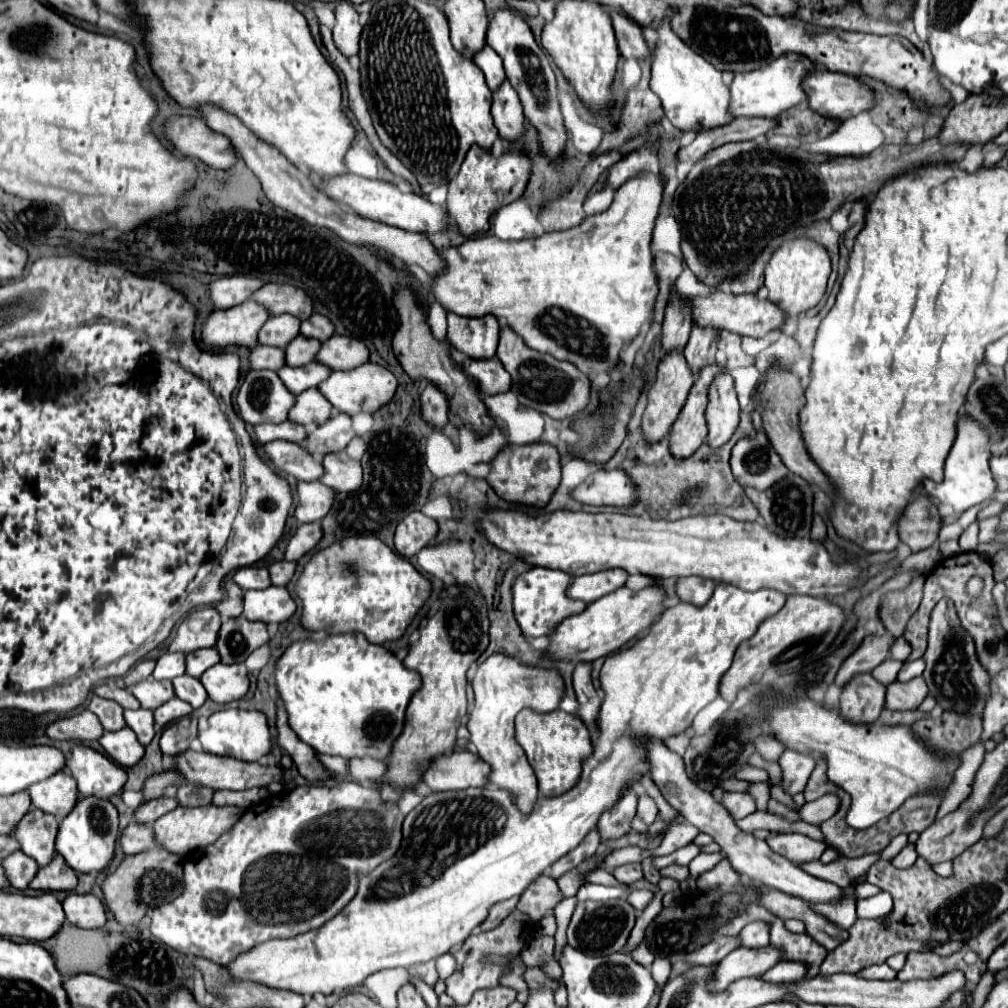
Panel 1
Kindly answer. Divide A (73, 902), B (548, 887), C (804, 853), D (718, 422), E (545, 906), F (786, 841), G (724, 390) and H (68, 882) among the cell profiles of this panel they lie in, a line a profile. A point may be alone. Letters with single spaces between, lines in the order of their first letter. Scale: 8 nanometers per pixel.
A
B E
C F
D G
H

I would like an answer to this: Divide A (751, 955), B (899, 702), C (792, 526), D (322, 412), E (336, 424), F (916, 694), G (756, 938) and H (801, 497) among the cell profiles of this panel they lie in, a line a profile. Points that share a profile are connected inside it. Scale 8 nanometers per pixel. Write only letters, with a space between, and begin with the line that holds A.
A
B F
C H
D
E
G

